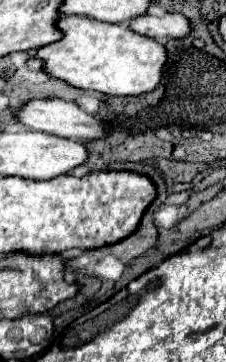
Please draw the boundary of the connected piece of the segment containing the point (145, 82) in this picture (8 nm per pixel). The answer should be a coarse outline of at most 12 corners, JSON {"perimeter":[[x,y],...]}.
{"perimeter":[[61,16],[43,70],[111,96],[153,92],[167,48],[87,16]]}

